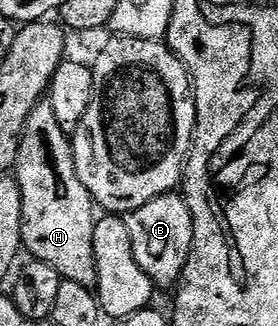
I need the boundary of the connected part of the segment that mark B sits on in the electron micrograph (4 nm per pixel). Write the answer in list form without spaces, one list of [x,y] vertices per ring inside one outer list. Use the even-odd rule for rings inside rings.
[[[169,193],[154,197],[154,201],[146,201],[146,205],[127,212],[123,220],[130,229],[134,261],[142,265],[142,273],[146,273],[157,288],[175,288],[181,282],[192,248],[192,218],[183,194]]]

